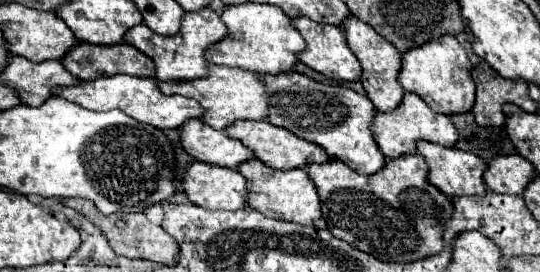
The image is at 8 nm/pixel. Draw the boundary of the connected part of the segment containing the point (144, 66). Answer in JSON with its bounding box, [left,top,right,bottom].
[62,42,156,82]

